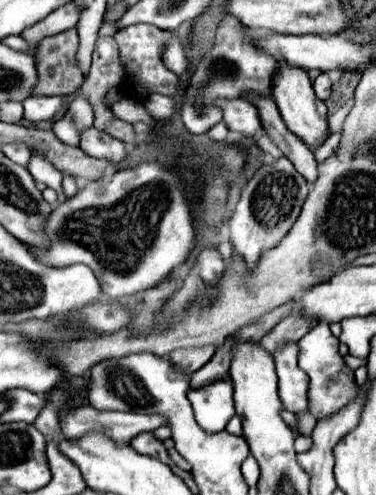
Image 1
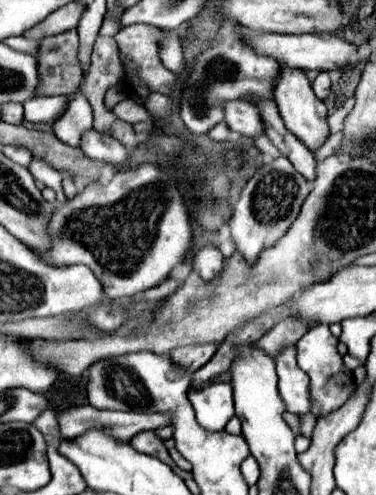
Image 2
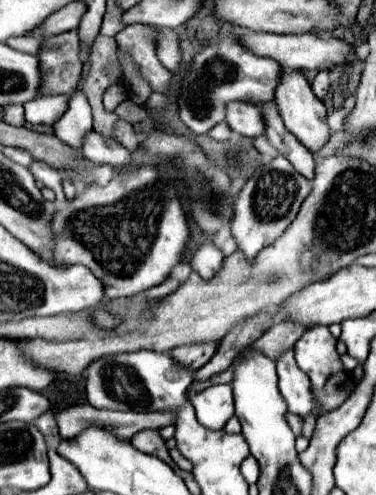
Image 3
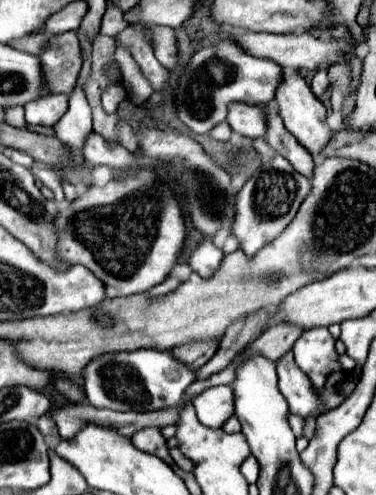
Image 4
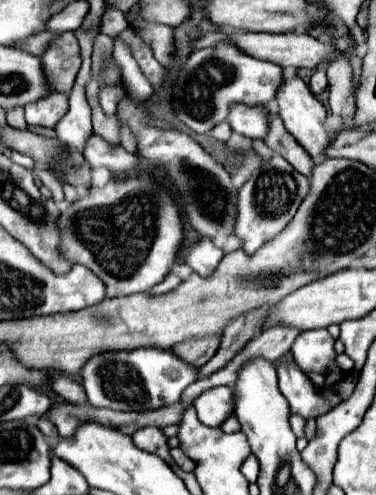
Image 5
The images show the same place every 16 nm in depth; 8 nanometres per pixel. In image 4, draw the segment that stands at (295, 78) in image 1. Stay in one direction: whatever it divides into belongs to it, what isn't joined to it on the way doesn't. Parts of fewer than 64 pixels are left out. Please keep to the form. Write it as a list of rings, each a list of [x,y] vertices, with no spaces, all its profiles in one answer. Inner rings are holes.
[[[298,72],[284,76],[280,86],[276,88],[276,104],[278,104],[278,112],[280,112],[288,132],[292,132],[296,136],[296,140],[300,140],[300,144],[304,144],[304,148],[308,148],[308,152],[312,152],[312,156],[318,156],[318,152],[324,148],[324,144],[332,138],[332,130],[326,124],[326,106],[312,94],[310,84]]]

